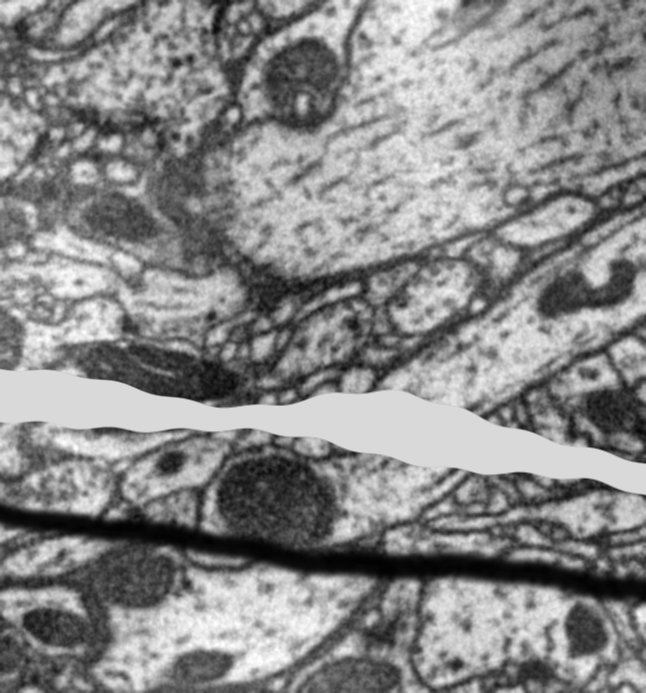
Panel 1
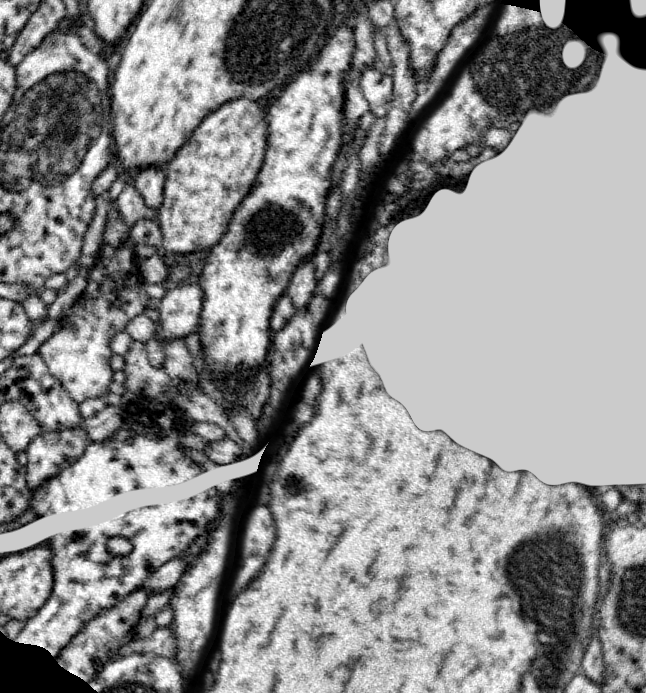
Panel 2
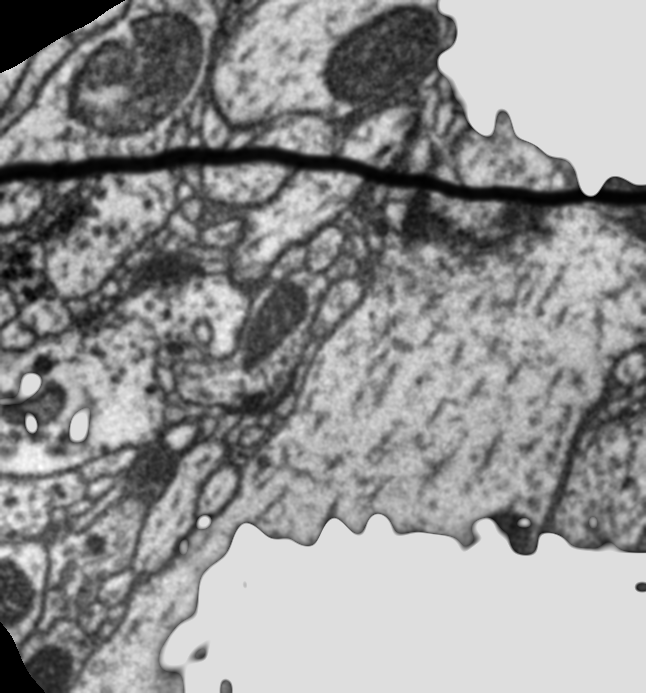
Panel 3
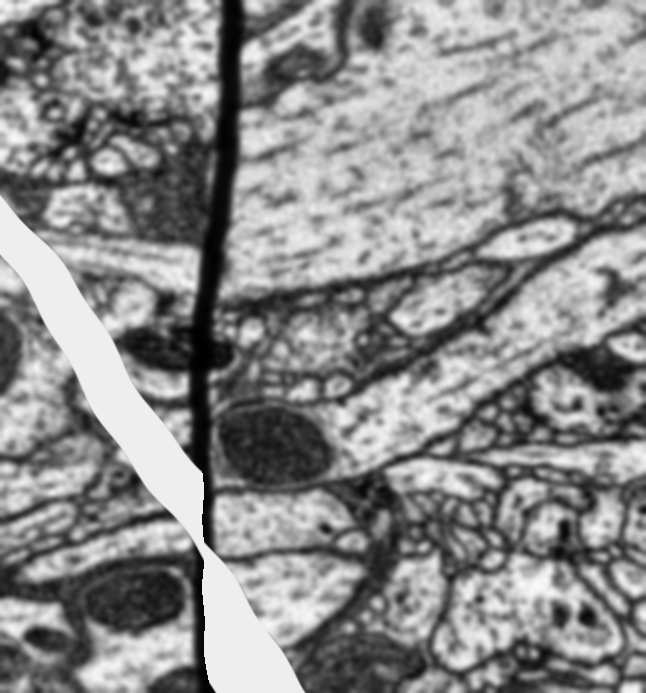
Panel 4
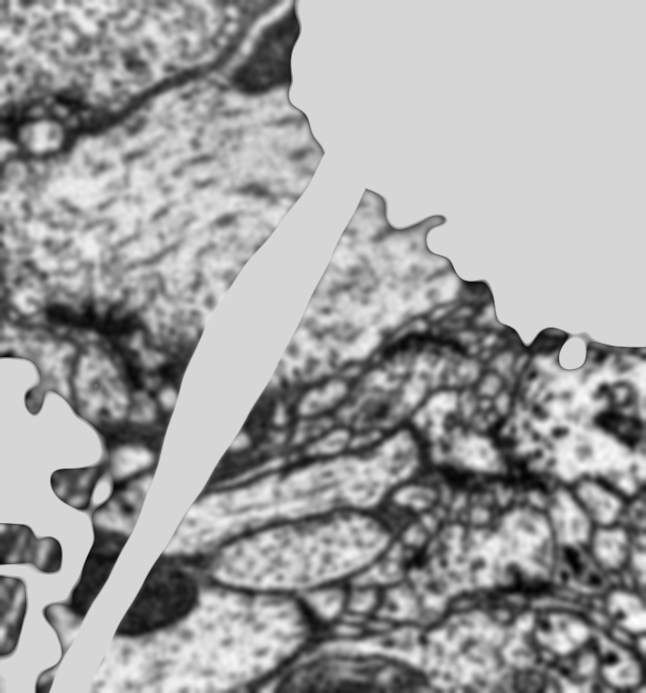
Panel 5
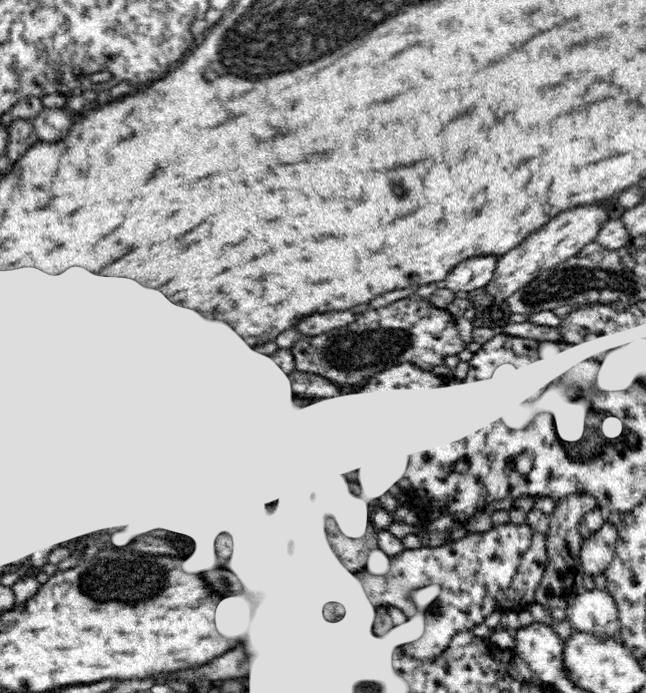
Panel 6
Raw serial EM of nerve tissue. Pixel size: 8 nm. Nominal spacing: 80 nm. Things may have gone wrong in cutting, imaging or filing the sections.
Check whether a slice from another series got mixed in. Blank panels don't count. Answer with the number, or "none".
none

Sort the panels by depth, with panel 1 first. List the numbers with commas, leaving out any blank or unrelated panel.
1, 4, 2, 5, 3, 6

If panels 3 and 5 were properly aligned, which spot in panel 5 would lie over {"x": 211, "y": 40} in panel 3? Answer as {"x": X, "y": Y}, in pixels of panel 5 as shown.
{"x": 264, "y": 687}

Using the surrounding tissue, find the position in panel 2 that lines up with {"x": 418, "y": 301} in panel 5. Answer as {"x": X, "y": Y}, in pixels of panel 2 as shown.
{"x": 318, "y": 438}

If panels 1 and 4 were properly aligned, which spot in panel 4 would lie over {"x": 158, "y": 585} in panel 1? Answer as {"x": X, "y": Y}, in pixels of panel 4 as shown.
{"x": 159, "y": 604}

